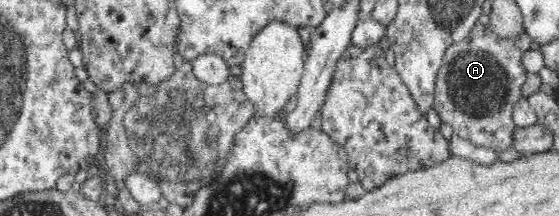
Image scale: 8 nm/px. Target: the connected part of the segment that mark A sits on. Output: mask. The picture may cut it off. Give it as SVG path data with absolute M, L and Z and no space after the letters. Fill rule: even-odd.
M479 22L465 39L449 49L437 73L432 109L443 123L451 125L453 134L495 152L511 147L513 105L522 98L526 78L521 53L513 40L498 37L490 25Z

